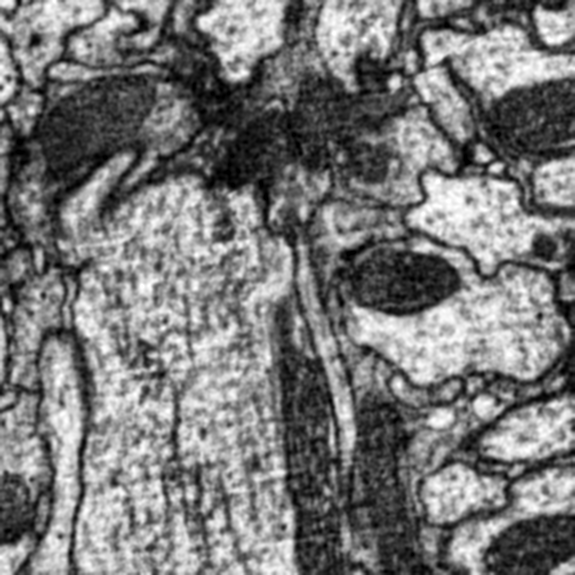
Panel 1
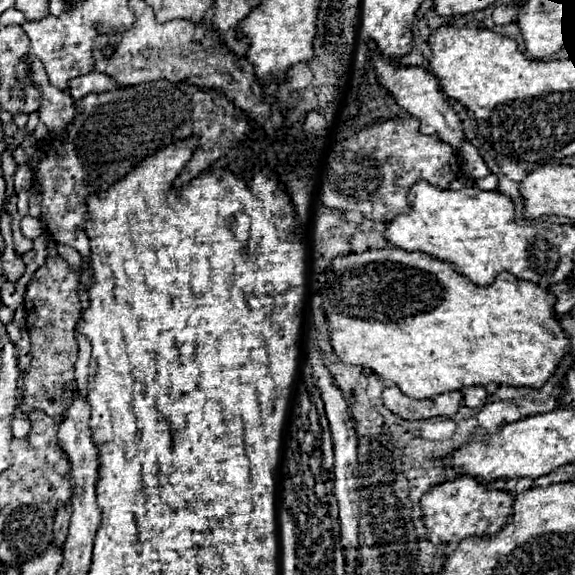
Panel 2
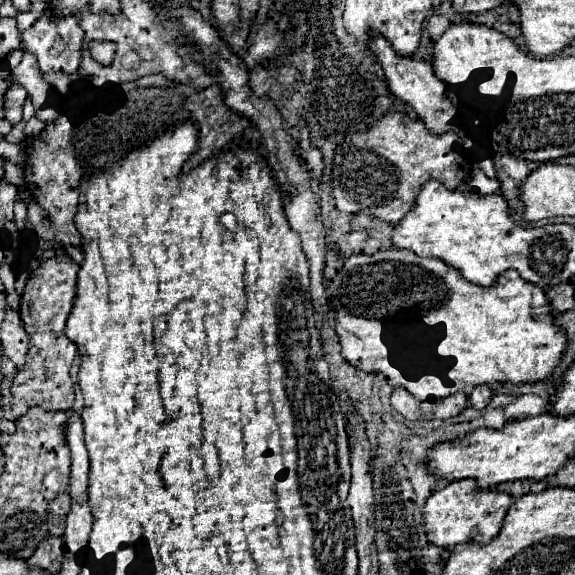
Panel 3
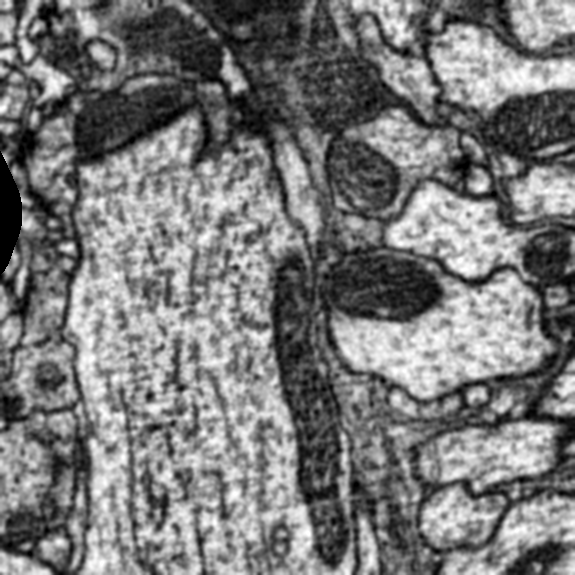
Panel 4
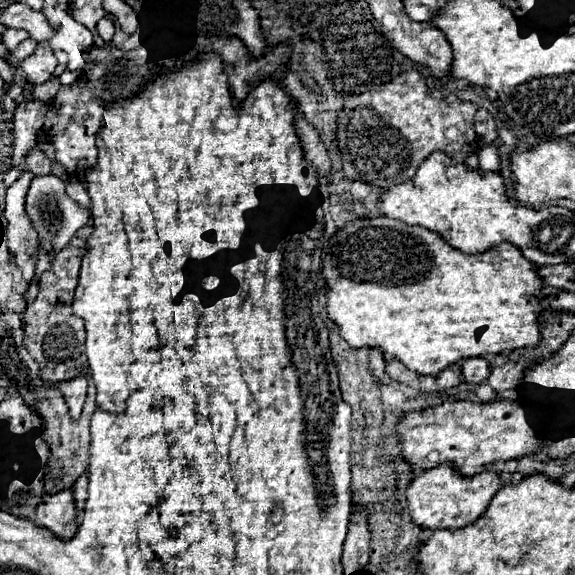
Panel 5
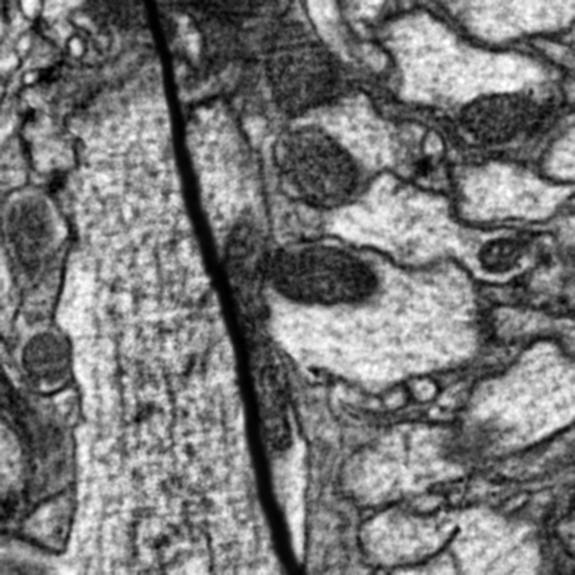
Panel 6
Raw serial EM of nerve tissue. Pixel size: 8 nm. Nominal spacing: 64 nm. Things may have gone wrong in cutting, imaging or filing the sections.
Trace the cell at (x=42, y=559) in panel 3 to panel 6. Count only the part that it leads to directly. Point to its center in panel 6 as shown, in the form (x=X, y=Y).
(x=48, y=523)

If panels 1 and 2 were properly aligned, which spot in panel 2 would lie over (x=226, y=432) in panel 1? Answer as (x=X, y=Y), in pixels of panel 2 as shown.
(x=253, y=453)

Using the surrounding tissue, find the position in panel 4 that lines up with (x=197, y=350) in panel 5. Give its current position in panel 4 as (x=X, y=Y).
(x=195, y=389)

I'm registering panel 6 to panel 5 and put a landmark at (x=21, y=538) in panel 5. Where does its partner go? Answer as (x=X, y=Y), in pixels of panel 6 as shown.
(x=4, y=551)

